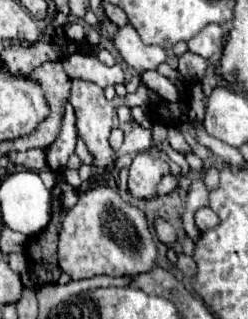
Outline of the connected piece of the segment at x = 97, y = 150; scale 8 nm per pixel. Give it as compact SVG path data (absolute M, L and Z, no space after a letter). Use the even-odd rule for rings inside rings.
M83 79L72 80L68 101L75 107L77 133L85 139L85 145L93 155L93 167L107 169L113 165L113 149L109 145L115 113L113 103L105 99L99 85Z

